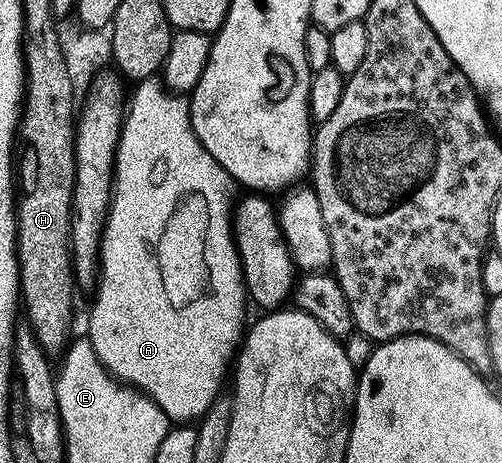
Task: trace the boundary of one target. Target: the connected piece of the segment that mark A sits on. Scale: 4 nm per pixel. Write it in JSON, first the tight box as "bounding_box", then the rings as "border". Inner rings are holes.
{"bounding_box":[88,76,248,423],"border":[[[157,76],[137,82],[133,88],[124,109],[122,134],[114,156],[114,191],[110,198],[110,209],[106,212],[106,225],[102,228],[102,244],[98,250],[100,272],[93,290],[94,302],[90,305],[88,336],[100,363],[119,382],[148,394],[166,412],[171,422],[194,423],[205,415],[213,401],[223,392],[222,380],[225,377],[227,380],[231,372],[232,362],[240,348],[244,326],[247,324],[248,294],[232,228],[232,182],[224,167],[220,167],[220,163],[216,163],[212,155],[208,155],[200,139],[196,139],[196,131],[190,122],[190,103],[181,92],[171,92]]]}

